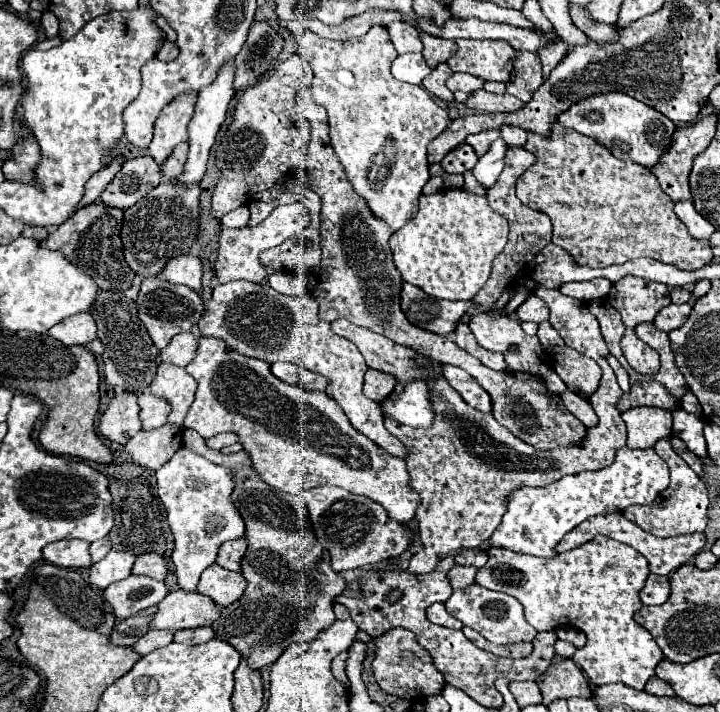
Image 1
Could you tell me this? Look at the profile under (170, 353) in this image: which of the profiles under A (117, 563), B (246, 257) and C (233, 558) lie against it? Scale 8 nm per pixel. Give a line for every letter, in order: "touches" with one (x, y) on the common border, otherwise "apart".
A: apart
B: apart
C: apart

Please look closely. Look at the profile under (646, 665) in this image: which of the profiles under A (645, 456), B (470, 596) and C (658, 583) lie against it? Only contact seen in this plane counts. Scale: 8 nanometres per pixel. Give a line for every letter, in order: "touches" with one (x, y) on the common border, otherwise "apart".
A: touches (525, 553)
B: touches (511, 596)
C: touches (640, 589)

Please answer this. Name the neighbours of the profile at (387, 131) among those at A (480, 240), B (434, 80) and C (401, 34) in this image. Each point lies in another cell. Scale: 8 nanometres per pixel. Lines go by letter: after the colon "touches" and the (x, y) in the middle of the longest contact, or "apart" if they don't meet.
A: touches (412, 218)
B: touches (426, 89)
C: touches (390, 40)

